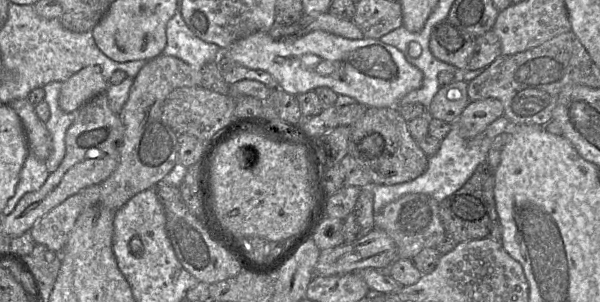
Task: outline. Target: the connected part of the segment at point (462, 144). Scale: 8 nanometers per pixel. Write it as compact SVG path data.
M454 121L451 123L449 133L441 141L439 151L435 155L428 157L428 166L422 175L412 181L395 185L370 184L368 188L373 193L374 216L384 206L407 194L421 193L429 195L440 203L442 200L459 190L471 177L476 168L480 164L485 163L486 160L494 175L500 162L501 149L492 151L490 157L487 159L492 141L493 139L490 139L485 134L485 131L474 138L463 138L458 131L457 121Z

